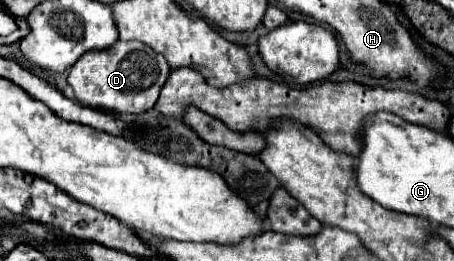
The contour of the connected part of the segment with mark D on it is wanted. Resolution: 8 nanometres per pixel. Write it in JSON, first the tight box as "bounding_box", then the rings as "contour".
{"bounding_box":[69,41,169,113],"contour":[[[117,41],[103,51],[89,51],[69,69],[69,85],[75,91],[75,101],[93,109],[115,113],[143,113],[151,109],[169,75],[169,65],[163,55],[139,41]]]}

